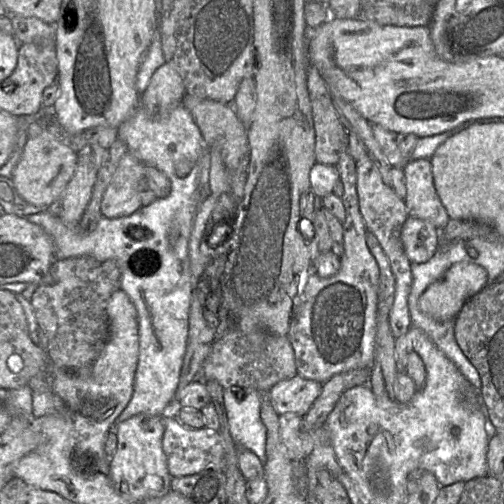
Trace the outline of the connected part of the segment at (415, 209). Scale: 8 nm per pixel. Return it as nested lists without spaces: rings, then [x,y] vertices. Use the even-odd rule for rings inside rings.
[[[409,159],[403,167],[407,193],[404,199],[408,215],[443,229],[451,219],[436,191],[431,159]]]

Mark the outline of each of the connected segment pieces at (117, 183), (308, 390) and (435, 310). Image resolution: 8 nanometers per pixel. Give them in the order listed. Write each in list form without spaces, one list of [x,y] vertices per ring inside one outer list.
[[[129,151],[125,153],[103,195],[102,216],[109,219],[125,217],[141,208],[137,186],[144,175],[145,164]]]
[[[297,374],[275,383],[269,390],[269,399],[278,415],[295,413],[303,416],[319,396],[322,384]]]
[[[455,263],[421,295],[419,308],[432,319],[450,320],[457,317],[465,303],[486,285],[488,275],[483,267],[475,263]]]

